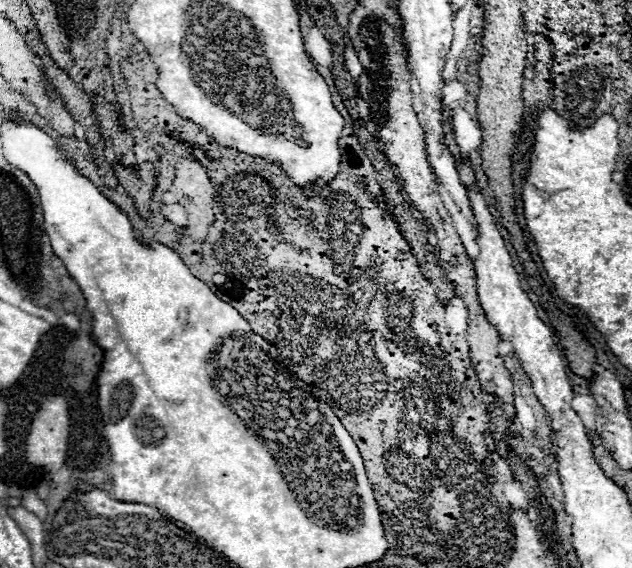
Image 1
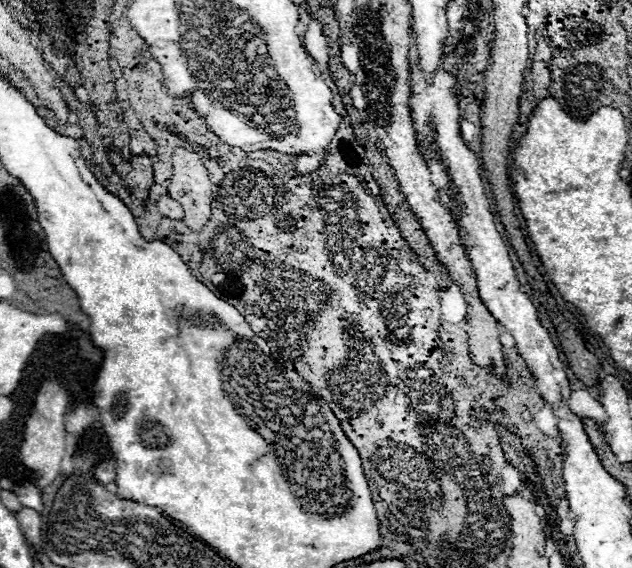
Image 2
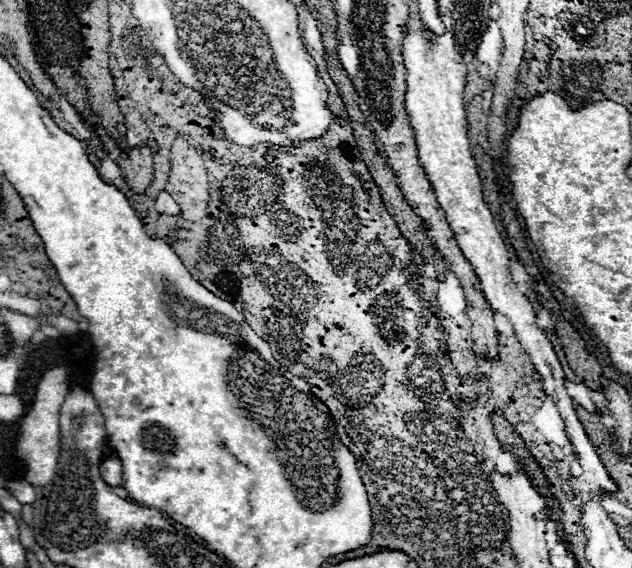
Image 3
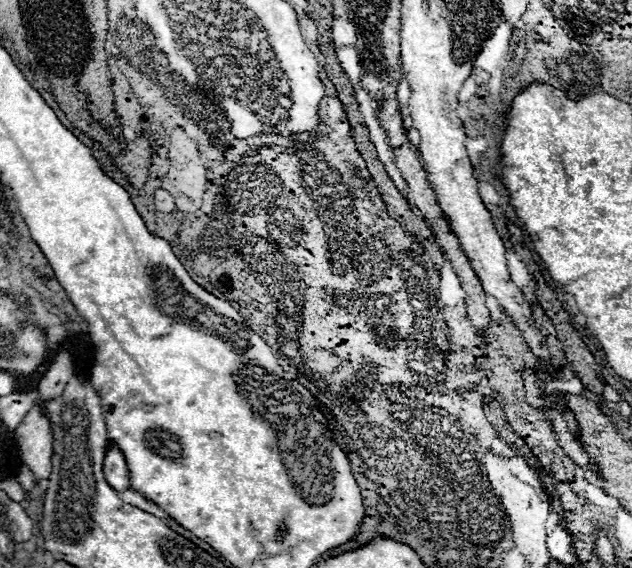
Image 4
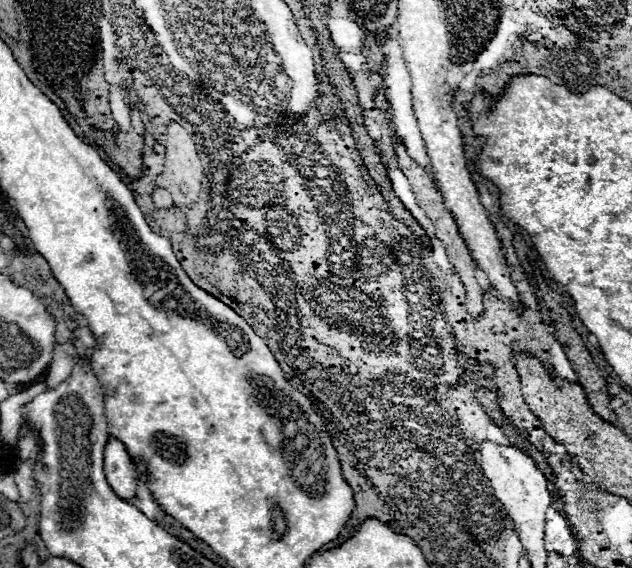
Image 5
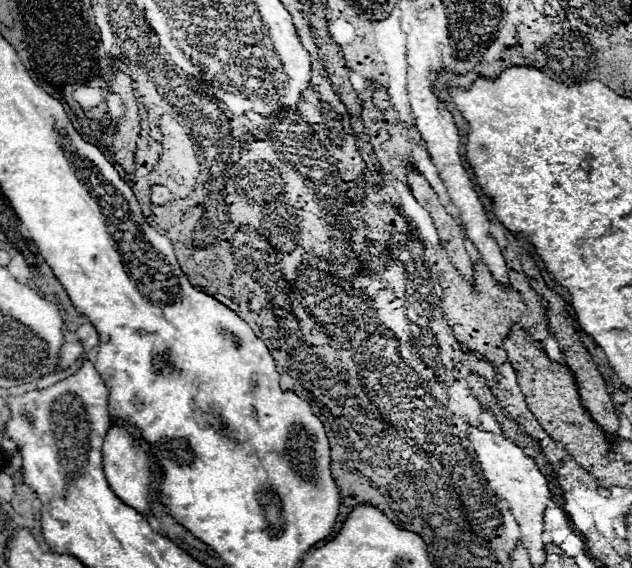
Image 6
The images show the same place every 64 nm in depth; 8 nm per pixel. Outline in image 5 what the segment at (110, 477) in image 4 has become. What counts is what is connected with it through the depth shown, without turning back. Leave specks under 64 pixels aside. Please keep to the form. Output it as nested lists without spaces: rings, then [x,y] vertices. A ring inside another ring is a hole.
[[[110,438],[104,448],[104,474],[112,490],[122,498],[128,500],[136,494],[138,476],[134,462],[130,460],[124,444],[116,438]]]

